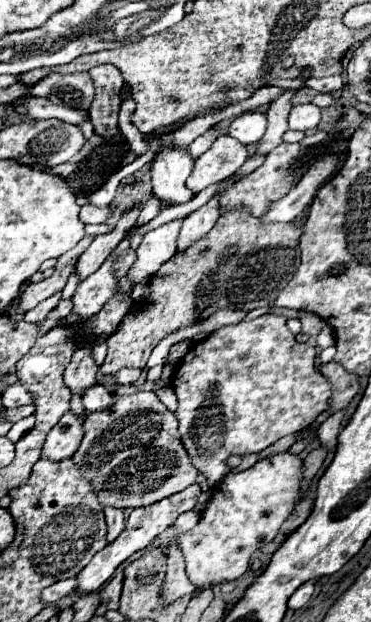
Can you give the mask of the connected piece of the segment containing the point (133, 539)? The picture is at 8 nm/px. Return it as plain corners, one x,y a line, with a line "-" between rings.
195,483
195,485
189,485
187,489
171,495
171,497
165,497
165,499
161,499
161,501
149,505
149,507
133,509
133,513
131,513
129,519
127,519
127,525
125,525
123,533
121,533
113,543
109,543
105,549
101,549
101,553
97,553
97,555
91,559
91,563
77,573
77,577
75,577
75,579
77,579
77,589
75,589
75,591
77,591
79,595
87,595
87,593
99,591
99,589
103,587
103,583
113,575
113,571
115,571
129,555
133,555
135,551
141,551
141,549
149,547
151,541
153,541
161,531
165,531
167,527
171,527
181,513
189,511
189,509
193,507
193,501
197,499
197,493
201,493
201,487

